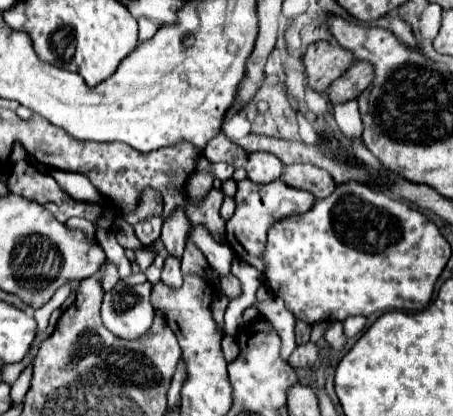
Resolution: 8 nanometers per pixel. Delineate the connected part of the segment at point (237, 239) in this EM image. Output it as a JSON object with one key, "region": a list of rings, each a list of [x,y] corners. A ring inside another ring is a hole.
{"region":[[[243,179],[237,185],[235,203],[237,203],[235,215],[227,221],[227,243],[239,259],[247,261],[257,271],[265,273],[265,261],[261,259],[261,255],[265,251],[267,231],[273,227],[273,223],[277,223],[281,219],[309,211],[311,205],[315,203],[315,195],[309,191],[289,187],[281,179],[271,181],[271,183],[253,183],[251,179]]]}

